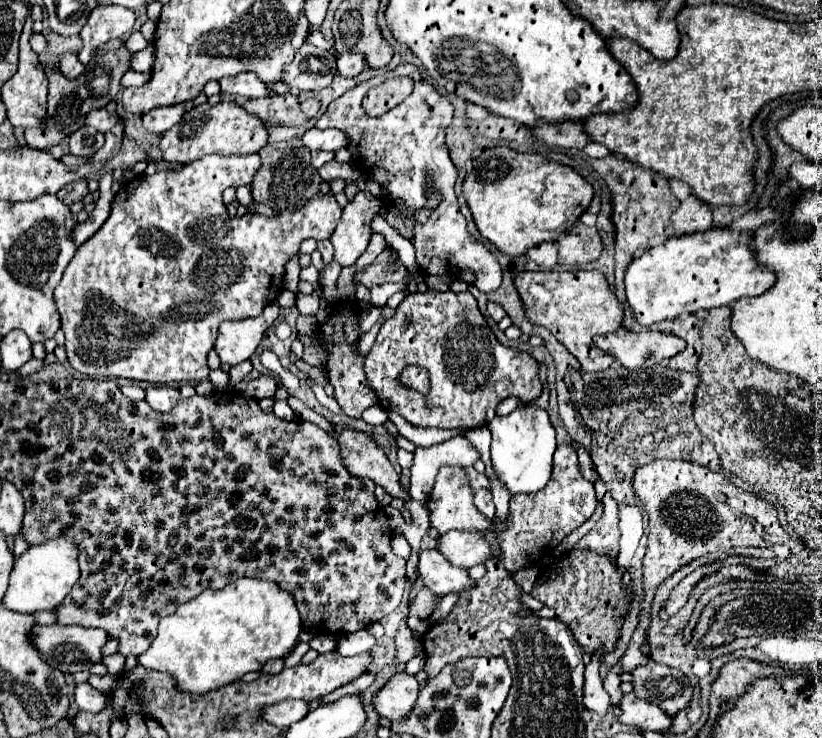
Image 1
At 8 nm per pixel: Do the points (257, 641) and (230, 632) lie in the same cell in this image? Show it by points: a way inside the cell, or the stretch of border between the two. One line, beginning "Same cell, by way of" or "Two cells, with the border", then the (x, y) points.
Same cell, by way of (244, 638)

